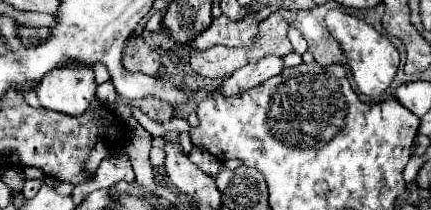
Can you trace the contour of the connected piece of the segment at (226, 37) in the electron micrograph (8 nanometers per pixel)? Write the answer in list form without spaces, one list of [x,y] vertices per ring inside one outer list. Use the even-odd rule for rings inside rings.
[[[226,16],[214,18],[212,24],[202,30],[194,40],[186,42],[188,50],[206,50],[210,46],[222,44],[228,48],[246,48],[256,42],[258,36],[258,22],[256,18],[244,18],[240,22],[228,20]]]

